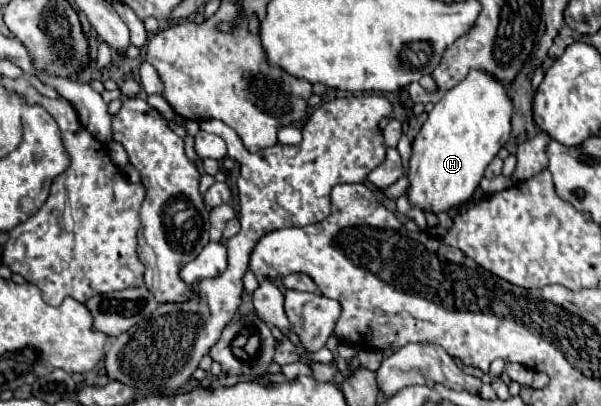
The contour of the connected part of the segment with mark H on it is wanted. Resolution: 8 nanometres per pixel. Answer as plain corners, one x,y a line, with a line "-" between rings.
469,71
469,75
457,87
445,91
441,101
435,103
433,111
427,115
427,121
423,123
421,131
413,141
413,155
409,159
407,169
409,187
405,191
409,197
409,205
431,213
447,213
455,207
465,205
479,187
485,167
509,139
511,111
513,105
511,99
507,97
505,87
497,79
491,79
491,75
485,75
481,71

